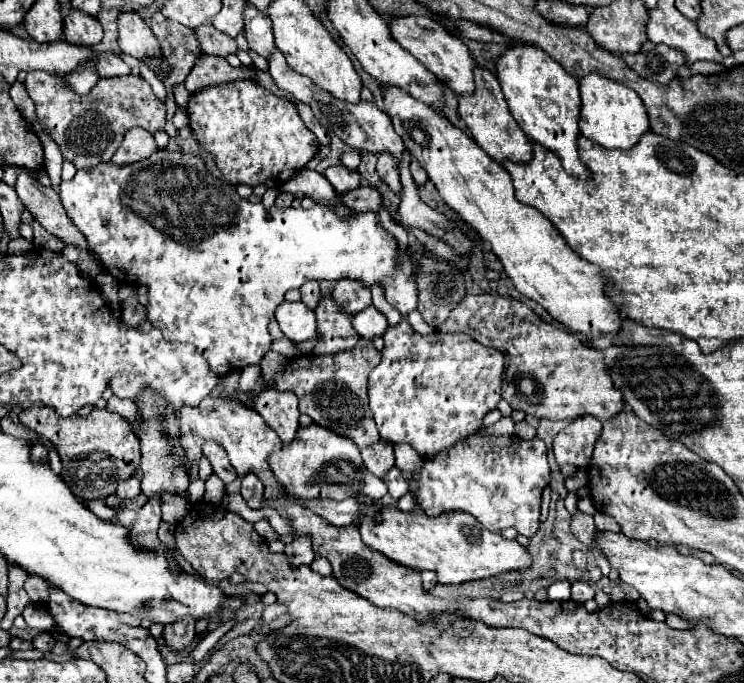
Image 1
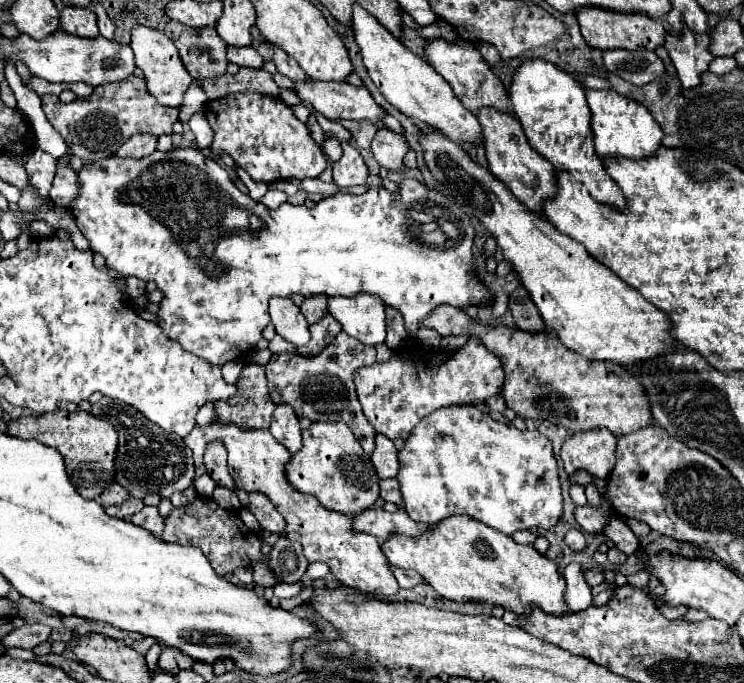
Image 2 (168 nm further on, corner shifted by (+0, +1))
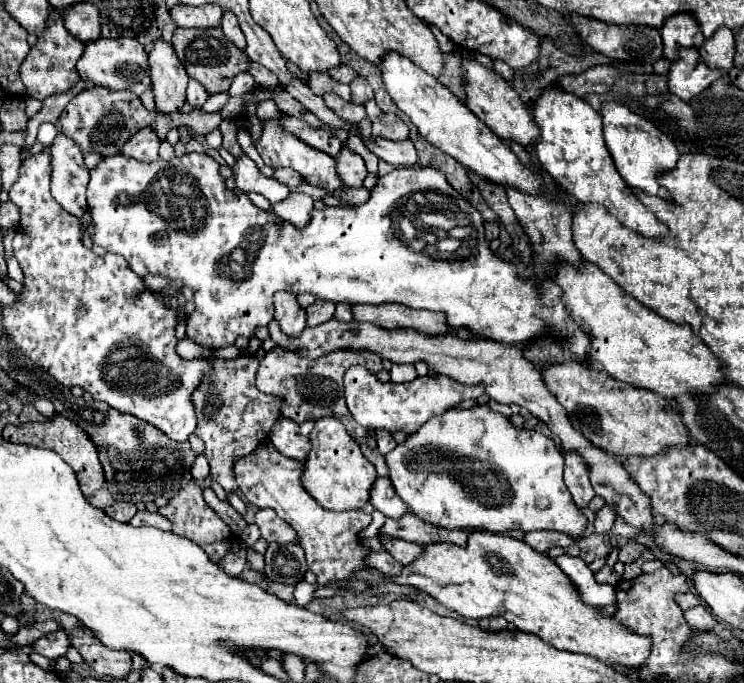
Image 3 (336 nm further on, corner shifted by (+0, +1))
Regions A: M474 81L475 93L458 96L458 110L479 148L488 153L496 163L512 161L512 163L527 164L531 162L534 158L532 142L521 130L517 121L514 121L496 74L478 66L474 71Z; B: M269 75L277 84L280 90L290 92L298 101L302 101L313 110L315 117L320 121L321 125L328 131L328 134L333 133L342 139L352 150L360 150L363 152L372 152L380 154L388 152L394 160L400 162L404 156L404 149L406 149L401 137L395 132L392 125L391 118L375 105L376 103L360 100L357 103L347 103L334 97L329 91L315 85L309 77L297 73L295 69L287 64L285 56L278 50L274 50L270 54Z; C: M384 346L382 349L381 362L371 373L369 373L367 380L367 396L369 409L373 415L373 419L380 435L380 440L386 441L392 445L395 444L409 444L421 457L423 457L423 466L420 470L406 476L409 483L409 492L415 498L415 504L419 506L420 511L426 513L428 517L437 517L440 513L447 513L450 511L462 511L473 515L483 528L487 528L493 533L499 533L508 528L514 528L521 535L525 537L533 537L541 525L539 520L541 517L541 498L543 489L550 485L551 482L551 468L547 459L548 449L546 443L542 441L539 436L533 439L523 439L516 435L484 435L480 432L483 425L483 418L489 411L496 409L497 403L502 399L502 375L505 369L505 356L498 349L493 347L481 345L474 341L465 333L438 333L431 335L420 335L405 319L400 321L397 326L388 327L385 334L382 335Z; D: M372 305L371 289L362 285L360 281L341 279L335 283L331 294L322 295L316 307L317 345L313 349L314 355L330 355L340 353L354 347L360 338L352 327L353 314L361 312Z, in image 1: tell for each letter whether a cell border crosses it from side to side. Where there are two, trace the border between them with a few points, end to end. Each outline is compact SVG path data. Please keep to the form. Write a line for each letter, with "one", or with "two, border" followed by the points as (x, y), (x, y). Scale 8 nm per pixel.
A: one
B: one
C: two, border (479, 432), (463, 436), (447, 448), (435, 452), (424, 460)
D: two, border (331, 294), (336, 306), (342, 312), (352, 315)

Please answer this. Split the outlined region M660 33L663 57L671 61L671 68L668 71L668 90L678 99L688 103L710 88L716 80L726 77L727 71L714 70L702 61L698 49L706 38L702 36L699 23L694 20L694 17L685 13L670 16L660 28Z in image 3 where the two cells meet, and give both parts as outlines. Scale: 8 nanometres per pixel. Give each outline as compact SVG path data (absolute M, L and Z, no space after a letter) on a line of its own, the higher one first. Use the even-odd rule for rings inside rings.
M677 14L665 20L660 28L662 36L663 57L678 60L680 48L701 48L705 42L699 23L689 14Z
M680 48L679 58L668 71L668 90L686 103L696 99L727 71L709 68L696 48Z

